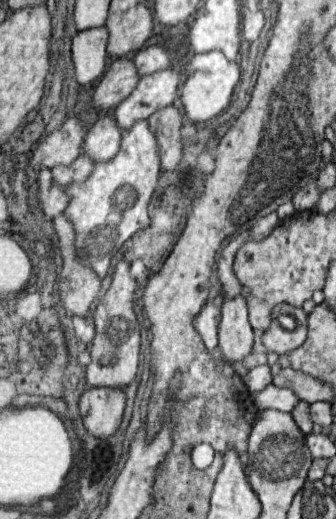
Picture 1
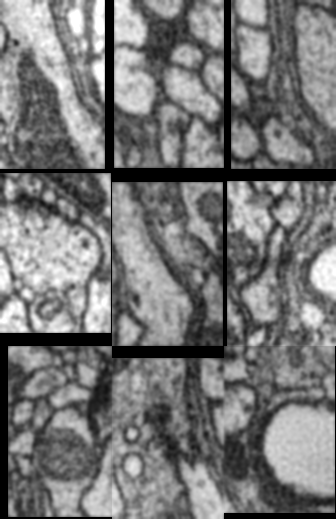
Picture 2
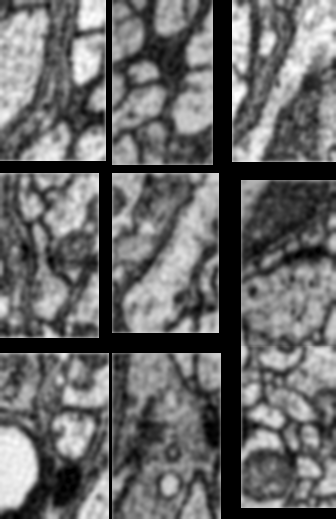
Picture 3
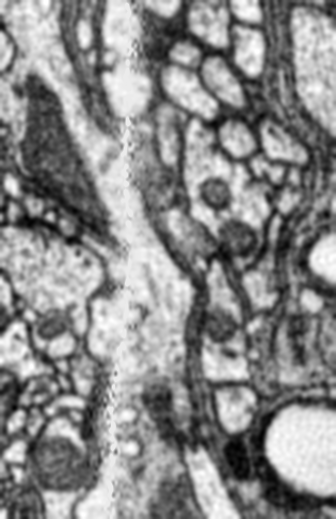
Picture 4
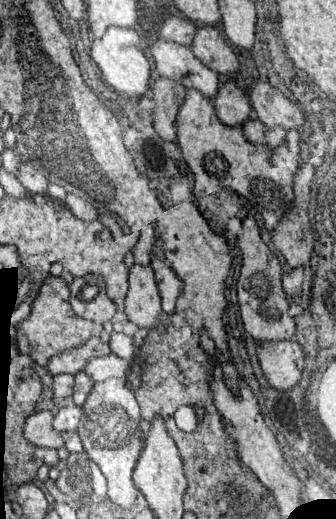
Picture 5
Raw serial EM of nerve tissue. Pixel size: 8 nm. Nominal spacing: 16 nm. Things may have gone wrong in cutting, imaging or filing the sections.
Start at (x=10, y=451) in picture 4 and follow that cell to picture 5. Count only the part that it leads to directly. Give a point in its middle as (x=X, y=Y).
(x=67, y=419)

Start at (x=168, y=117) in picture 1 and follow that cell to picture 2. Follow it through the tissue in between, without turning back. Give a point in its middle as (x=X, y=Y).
(x=172, y=122)

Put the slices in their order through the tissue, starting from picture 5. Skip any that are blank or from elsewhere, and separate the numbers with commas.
5, 1, 3, 2, 4

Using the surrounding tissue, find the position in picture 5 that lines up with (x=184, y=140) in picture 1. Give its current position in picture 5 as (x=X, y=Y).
(x=152, y=113)

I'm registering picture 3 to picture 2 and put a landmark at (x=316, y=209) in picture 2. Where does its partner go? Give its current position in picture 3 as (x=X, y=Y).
(x=1, y=202)

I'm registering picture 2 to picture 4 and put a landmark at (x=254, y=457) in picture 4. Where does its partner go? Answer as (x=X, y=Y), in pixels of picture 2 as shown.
(x=253, y=457)

